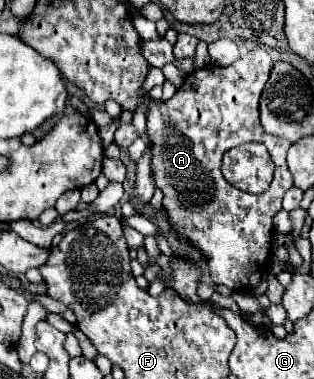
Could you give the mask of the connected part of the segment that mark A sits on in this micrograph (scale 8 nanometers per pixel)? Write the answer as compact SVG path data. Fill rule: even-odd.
M256 48L256 50L248 52L246 56L240 56L232 66L226 66L226 68L222 68L222 66L214 66L214 68L212 68L212 66L206 66L206 68L202 68L202 70L192 72L190 76L186 76L186 80L184 80L180 92L176 92L168 102L148 100L148 136L150 136L150 142L152 142L152 168L154 168L154 182L156 182L156 188L160 188L160 190L164 192L162 206L166 208L166 212L168 212L168 216L170 216L170 220L172 220L172 226L180 232L180 238L186 240L186 242L190 242L190 244L194 244L198 250L204 252L204 256L208 258L208 266L210 266L210 272L212 272L212 280L214 280L216 284L228 286L228 288L234 290L234 292L236 292L236 290L248 290L248 286L250 286L250 282L248 282L250 276L252 276L254 272L260 272L260 270L266 268L266 264L268 264L268 260L270 260L270 254L272 254L272 244L270 244L270 236L272 236L272 216L274 216L278 210L282 210L282 196L284 196L284 192L286 192L288 188L292 188L292 174L290 174L290 170L288 170L288 166L286 166L286 152L288 152L288 148L290 148L290 142L284 140L284 138L266 134L264 128L262 128L262 124L260 124L260 108L258 108L258 102L260 102L264 84L266 84L266 80L268 80L268 76L270 76L270 68L272 68L272 58L270 58L270 54L268 54L266 50L262 50L262 48ZM246 142L260 142L260 144L264 144L264 146L268 148L270 156L272 156L274 166L276 166L276 170L274 170L274 180L272 180L268 192L264 192L264 194L260 194L260 196L256 196L256 194L244 194L242 190L238 190L238 188L234 188L232 184L228 184L228 182L224 180L222 172L220 172L222 154L224 154L226 150L230 150L232 146L240 146L240 144L246 144Z

